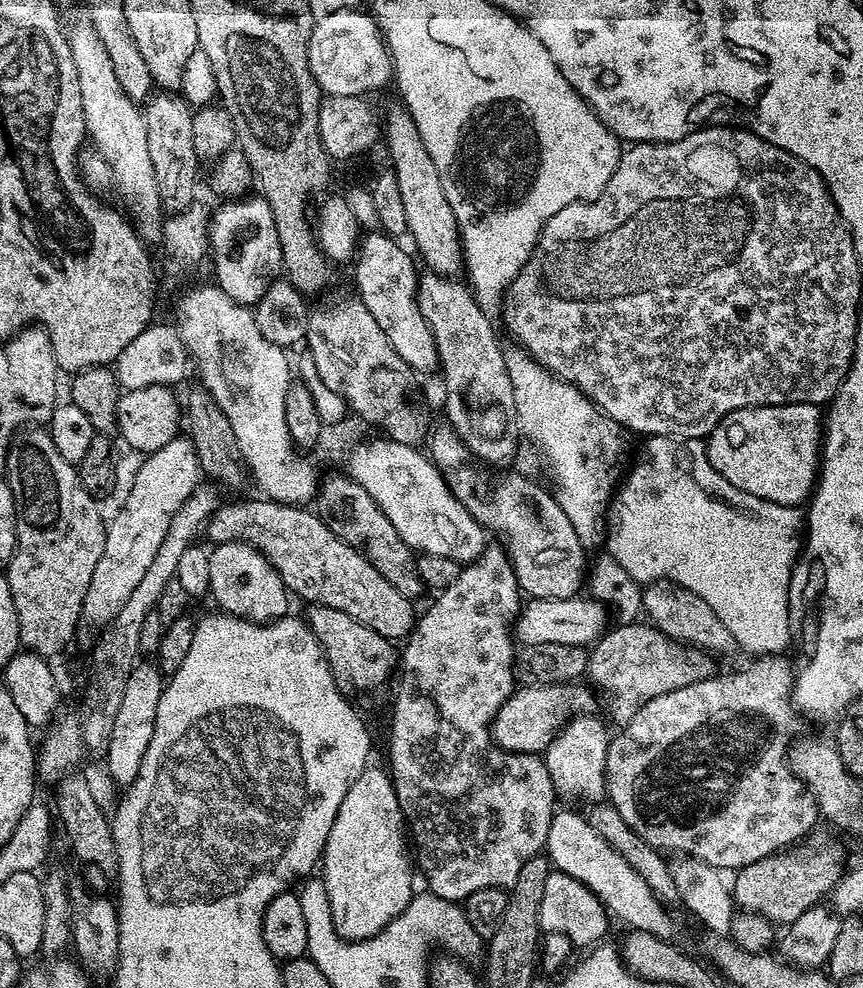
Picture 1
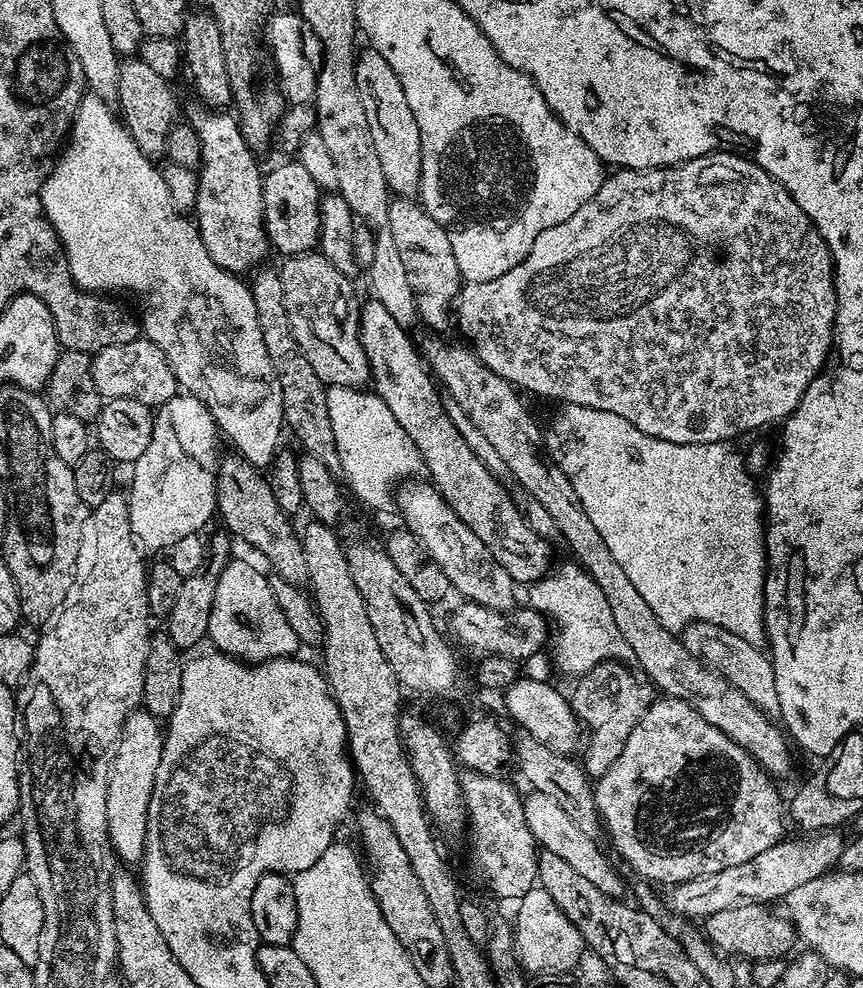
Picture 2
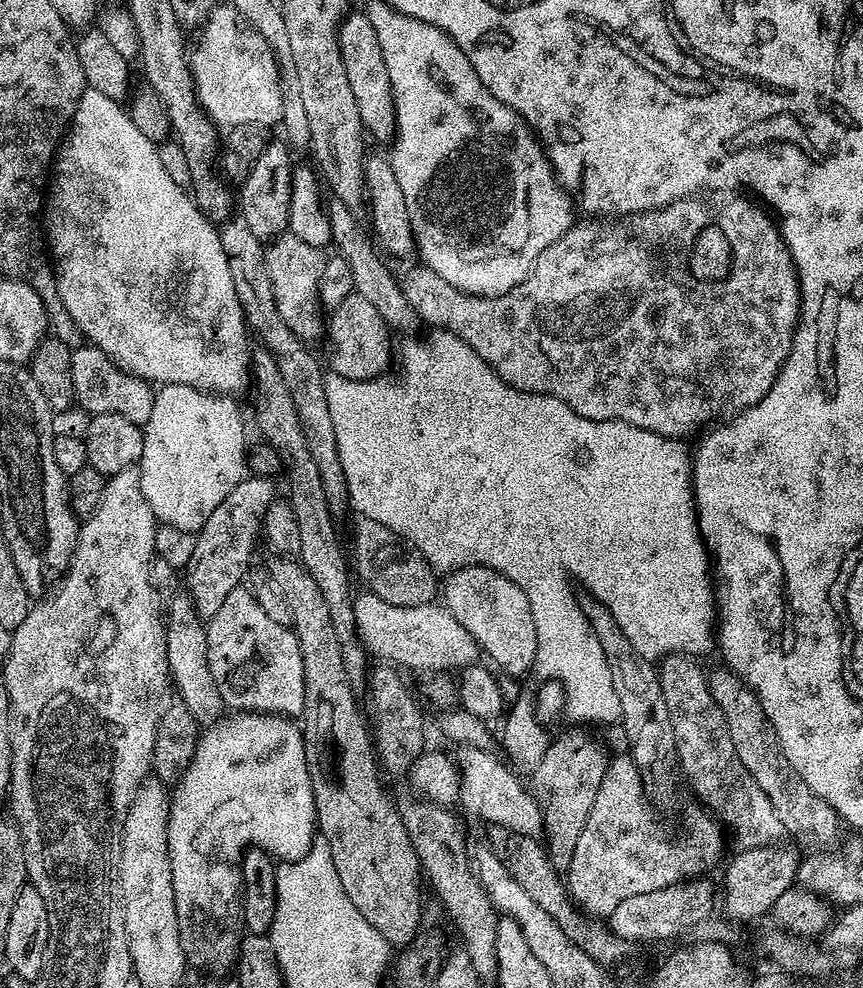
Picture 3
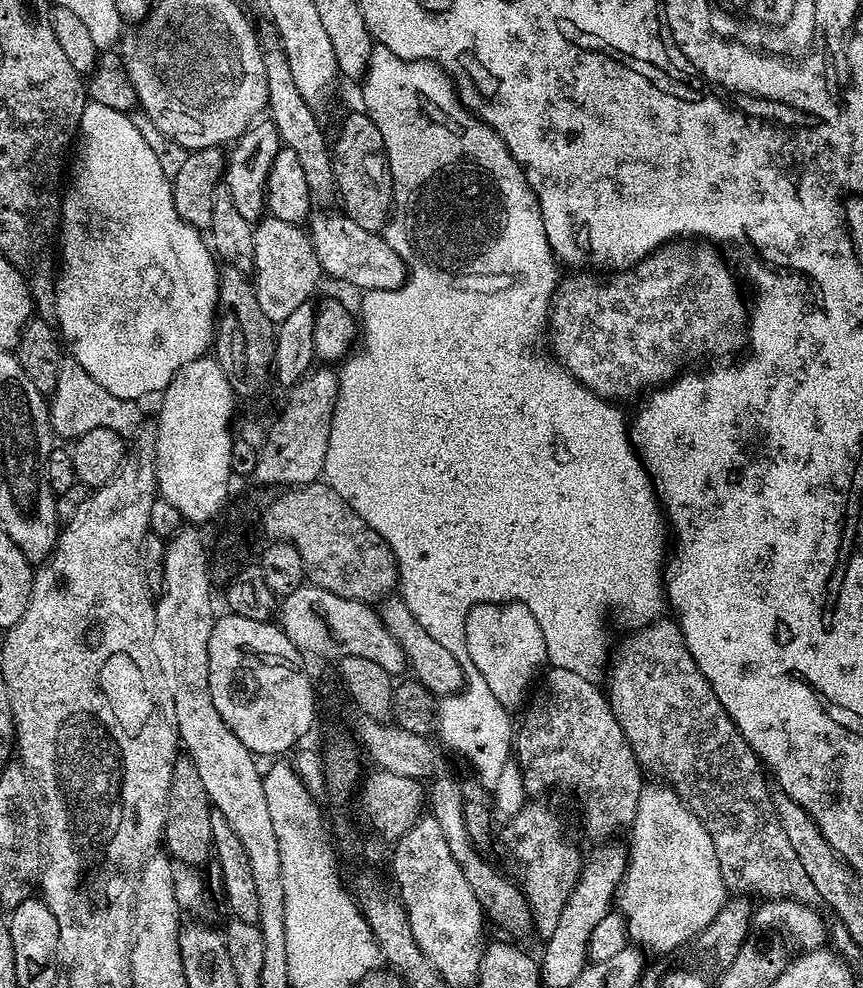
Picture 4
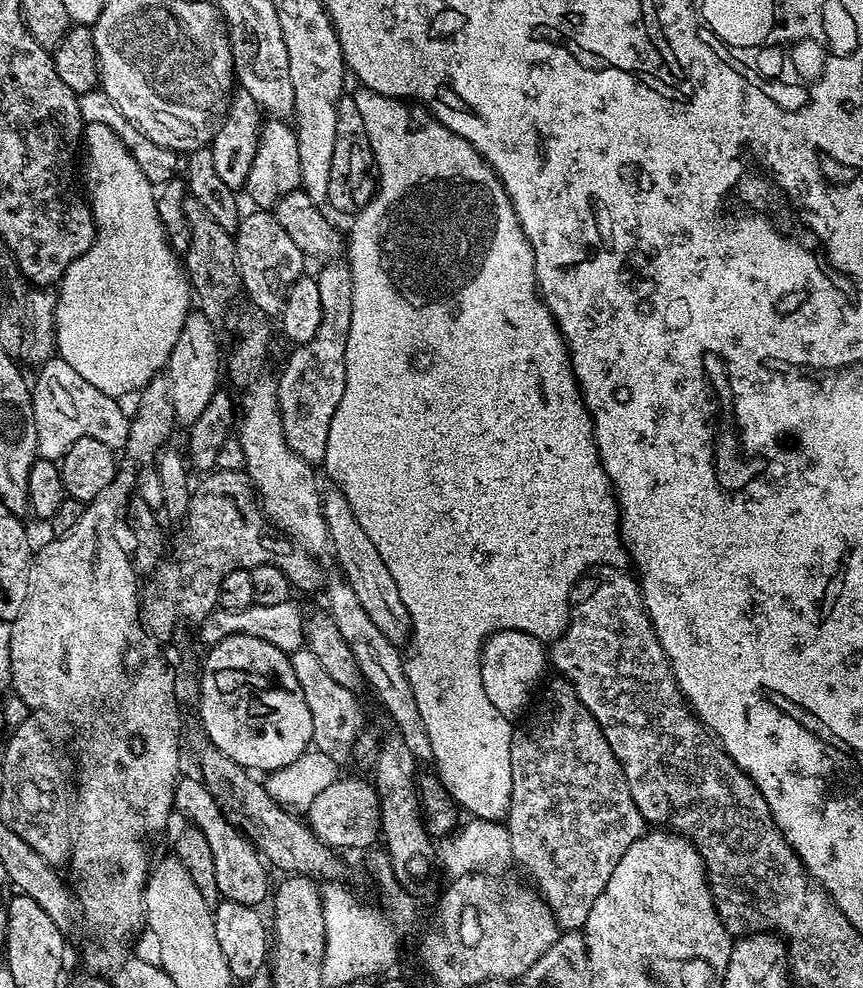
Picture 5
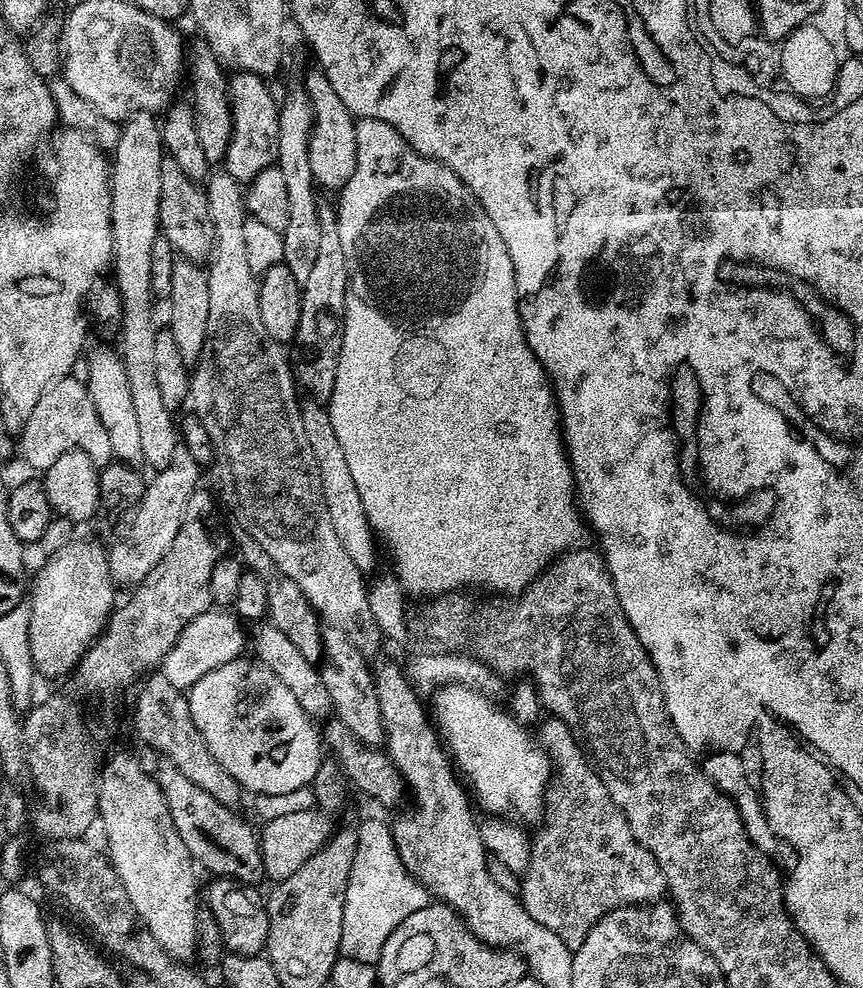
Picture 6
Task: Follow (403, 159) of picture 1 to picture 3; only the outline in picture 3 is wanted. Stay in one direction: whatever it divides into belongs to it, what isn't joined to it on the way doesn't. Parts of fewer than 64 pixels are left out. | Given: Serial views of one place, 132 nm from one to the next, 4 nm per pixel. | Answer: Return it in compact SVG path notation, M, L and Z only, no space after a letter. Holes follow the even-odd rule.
M349 11L340 23L338 46L342 50L342 66L346 66L346 79L354 90L354 102L358 102L358 114L364 123L365 133L376 140L391 141L396 134L394 94L390 86L390 74L386 70L386 58L382 58L382 46L378 43L378 30L374 30L367 11Z

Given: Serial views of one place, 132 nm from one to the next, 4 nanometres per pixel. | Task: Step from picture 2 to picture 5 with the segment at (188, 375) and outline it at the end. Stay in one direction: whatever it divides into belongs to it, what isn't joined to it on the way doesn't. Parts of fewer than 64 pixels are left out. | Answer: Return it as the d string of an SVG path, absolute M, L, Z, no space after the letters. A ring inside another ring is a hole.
M89 124L82 137L82 156L88 159L84 168L88 179L86 199L96 223L96 241L83 254L67 261L60 290L56 292L54 344L59 359L70 363L90 386L120 400L126 394L139 393L167 367L174 343L192 308L191 284L164 233L156 205L157 189L142 172L142 166L134 162L130 150L107 126Z

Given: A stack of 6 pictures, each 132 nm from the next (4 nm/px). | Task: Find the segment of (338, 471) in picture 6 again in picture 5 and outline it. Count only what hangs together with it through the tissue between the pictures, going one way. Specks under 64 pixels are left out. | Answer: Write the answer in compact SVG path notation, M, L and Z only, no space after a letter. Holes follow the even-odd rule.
M339 490L325 491L322 503L324 517L328 523L330 548L331 551L336 551L336 560L344 571L341 572L343 579L347 580L350 590L354 590L362 610L366 610L366 614L378 626L378 630L382 630L382 634L386 634L390 642L398 646L407 645L412 634L412 619L406 610L406 602L402 602L402 594L398 594L398 585L394 583L394 577L390 575L386 562L382 562L382 554L378 554L374 542L370 542L366 530L358 526L358 518L354 518L350 502L343 493Z

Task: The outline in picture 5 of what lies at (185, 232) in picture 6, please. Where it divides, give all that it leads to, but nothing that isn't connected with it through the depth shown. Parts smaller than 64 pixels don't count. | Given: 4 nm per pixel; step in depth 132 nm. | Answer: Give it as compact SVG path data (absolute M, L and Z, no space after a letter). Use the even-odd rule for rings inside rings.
M185 199L184 205L190 226L190 246L188 251L183 253L182 264L187 271L199 312L211 324L220 326L231 314L232 303L242 296L240 271L236 261L236 242L233 233L229 229L218 226L218 222L214 222L214 218L210 218L206 210L202 210L197 200Z

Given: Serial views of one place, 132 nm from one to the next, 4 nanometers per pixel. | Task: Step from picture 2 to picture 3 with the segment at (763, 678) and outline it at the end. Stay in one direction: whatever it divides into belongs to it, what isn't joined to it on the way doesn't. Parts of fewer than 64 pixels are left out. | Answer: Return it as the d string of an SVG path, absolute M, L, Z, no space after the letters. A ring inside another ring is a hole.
M724 666L719 667L707 673L708 685L710 694L714 694L714 702L718 702L718 710L722 710L722 718L726 718L726 730L730 730L730 742L734 742L738 762L746 766L750 778L754 778L762 794L770 798L770 806L774 806L774 814L778 814L778 822L785 833L789 832L804 844L812 844L808 846L831 845L837 839L836 811L825 800L818 798L790 766L756 693L735 672Z

